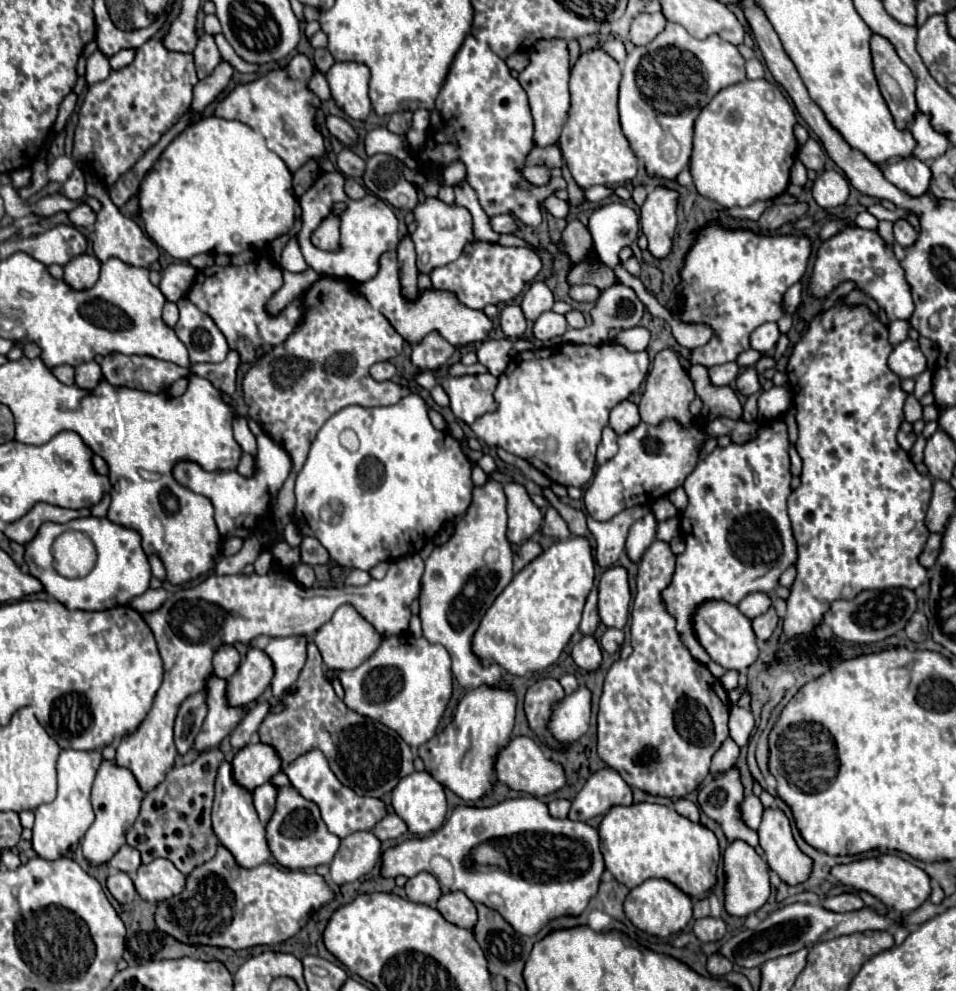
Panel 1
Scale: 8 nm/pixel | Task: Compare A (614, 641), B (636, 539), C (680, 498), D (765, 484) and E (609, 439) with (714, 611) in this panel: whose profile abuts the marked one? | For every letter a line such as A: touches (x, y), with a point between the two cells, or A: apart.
A: apart
B: apart
C: apart
D: touches (691, 622)
E: apart

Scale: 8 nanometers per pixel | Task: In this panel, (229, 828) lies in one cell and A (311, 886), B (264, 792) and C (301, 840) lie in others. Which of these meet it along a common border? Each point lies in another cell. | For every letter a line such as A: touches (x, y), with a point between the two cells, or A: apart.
A: touches (236, 861)
B: touches (255, 810)
C: touches (266, 841)

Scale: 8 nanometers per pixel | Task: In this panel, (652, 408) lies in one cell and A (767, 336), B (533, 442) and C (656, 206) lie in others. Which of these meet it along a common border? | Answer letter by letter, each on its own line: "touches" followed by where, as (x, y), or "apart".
A: apart
B: touches (648, 372)
C: apart

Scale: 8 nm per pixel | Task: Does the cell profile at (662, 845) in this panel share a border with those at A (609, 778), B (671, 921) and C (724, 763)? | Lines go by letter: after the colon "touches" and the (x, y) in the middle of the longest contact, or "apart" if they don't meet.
A: touches (617, 804)
B: touches (666, 880)
C: apart

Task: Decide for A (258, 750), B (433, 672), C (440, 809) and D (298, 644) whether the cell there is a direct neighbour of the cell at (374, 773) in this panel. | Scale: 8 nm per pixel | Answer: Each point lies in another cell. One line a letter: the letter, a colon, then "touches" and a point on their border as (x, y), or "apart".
A: touches (271, 749)
B: touches (382, 724)
C: touches (400, 780)
D: touches (299, 672)

